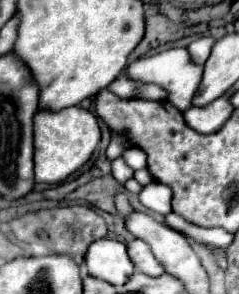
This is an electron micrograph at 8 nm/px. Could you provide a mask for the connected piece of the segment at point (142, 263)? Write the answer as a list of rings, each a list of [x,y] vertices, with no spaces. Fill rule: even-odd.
[[[139,239],[131,241],[127,245],[127,253],[129,253],[129,257],[131,257],[131,261],[133,261],[133,265],[135,265],[137,271],[141,271],[145,275],[151,275],[151,277],[165,273],[163,267],[155,261],[151,249],[143,241],[139,241]]]

